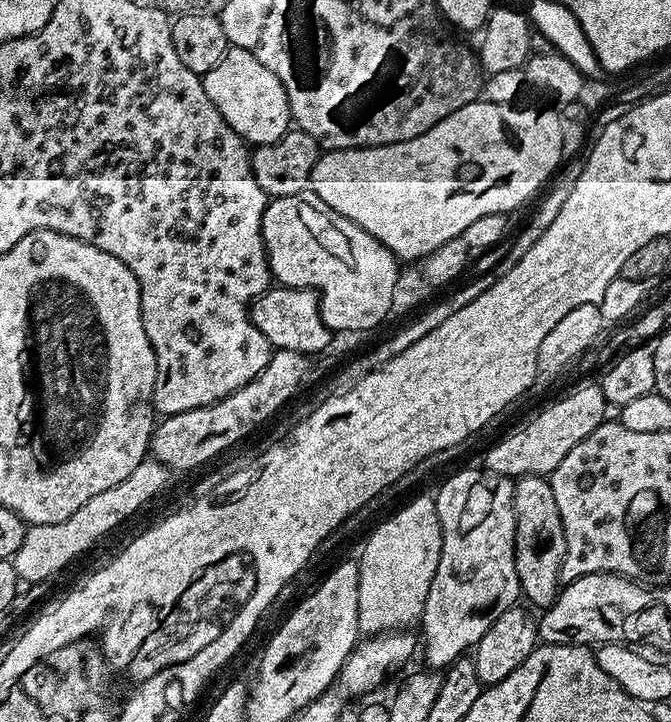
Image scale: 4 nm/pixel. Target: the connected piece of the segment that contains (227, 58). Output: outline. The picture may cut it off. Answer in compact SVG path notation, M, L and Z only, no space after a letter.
M229 47L228 53L203 76L204 89L214 106L245 142L252 146L276 144L290 131L292 111L282 82L254 54L241 48Z

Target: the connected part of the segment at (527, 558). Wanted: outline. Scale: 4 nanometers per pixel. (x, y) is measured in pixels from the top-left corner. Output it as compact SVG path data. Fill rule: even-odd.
M522 476L515 481L512 497L516 515L516 569L520 595L537 610L549 608L562 588L560 567L566 552L566 538L554 490L544 476Z

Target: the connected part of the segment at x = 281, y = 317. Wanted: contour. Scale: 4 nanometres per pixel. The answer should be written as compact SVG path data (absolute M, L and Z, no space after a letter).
M269 287L263 296L256 297L250 311L258 330L266 334L276 350L288 348L291 352L313 354L322 351L334 339L320 313L320 297L311 288Z

